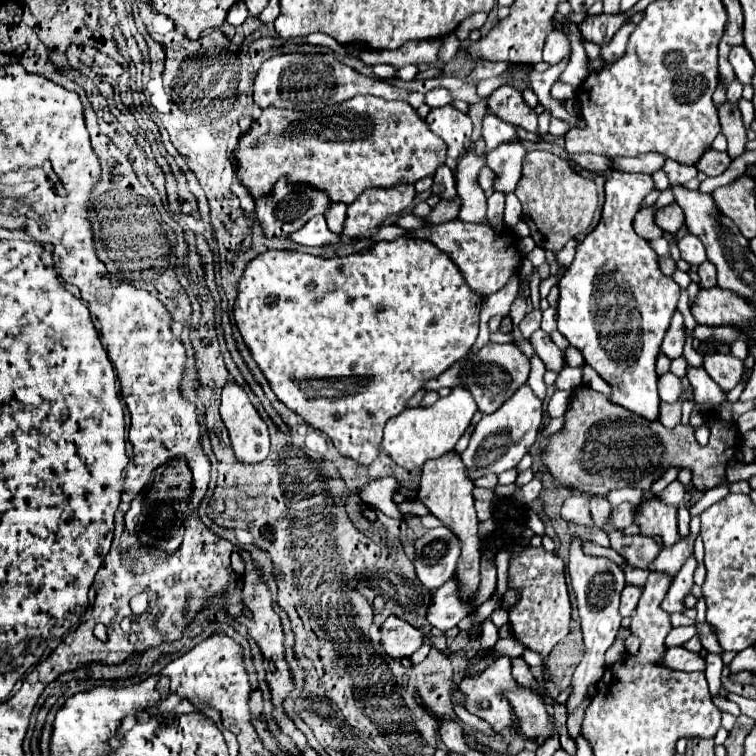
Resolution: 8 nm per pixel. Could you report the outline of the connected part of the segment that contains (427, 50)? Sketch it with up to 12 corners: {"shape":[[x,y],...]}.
{"shape":[[441,41],[403,43],[397,51],[369,51],[359,57],[367,65],[437,61]]}

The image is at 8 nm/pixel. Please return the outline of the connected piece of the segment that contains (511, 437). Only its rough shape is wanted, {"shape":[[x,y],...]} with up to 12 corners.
{"shape":[[525,383],[475,425],[469,477],[515,467],[539,435],[541,399]]}

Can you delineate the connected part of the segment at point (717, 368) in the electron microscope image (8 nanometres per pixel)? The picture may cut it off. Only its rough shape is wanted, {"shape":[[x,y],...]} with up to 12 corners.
{"shape":[[709,355],[703,369],[731,391],[741,379],[743,361],[733,355]]}

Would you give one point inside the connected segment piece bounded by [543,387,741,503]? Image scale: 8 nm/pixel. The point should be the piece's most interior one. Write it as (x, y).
(602, 447)

